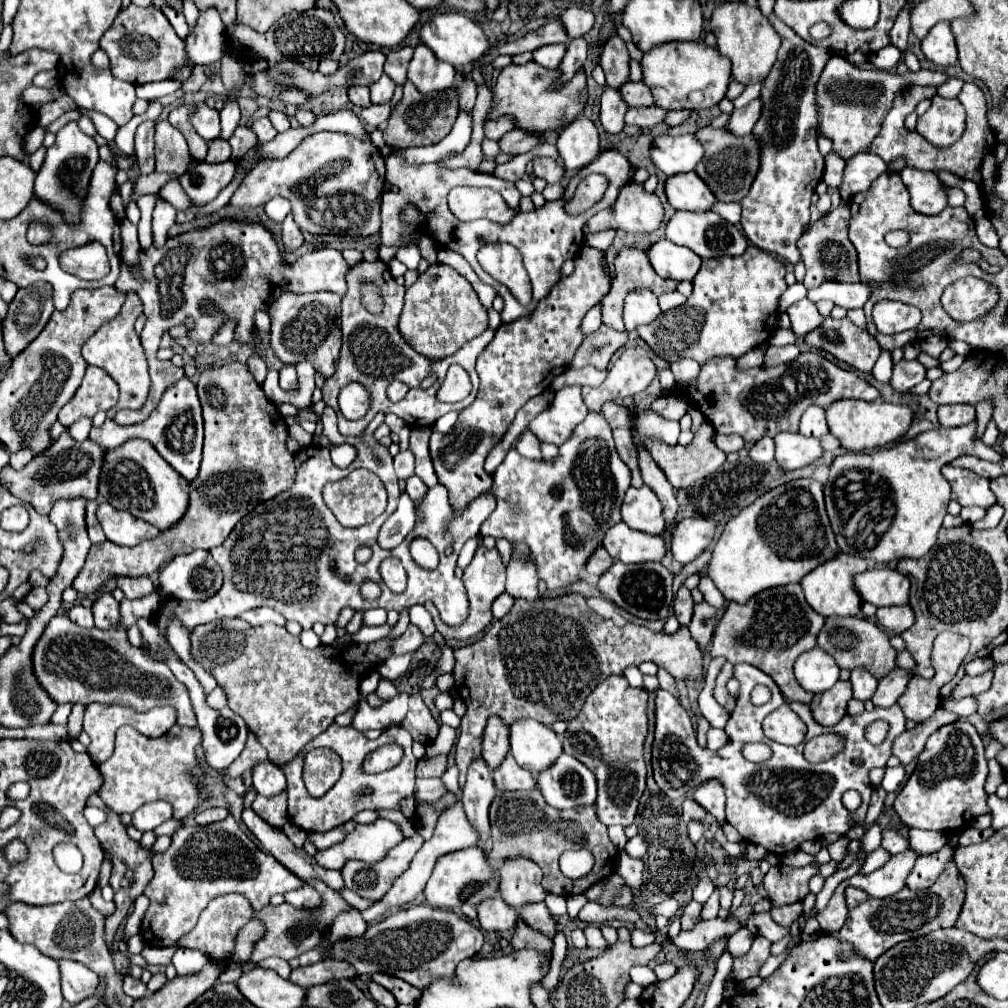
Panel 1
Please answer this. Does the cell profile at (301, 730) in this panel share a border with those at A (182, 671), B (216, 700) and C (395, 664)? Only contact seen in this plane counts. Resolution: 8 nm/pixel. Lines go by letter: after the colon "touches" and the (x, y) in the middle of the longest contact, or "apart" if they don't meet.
A: touches (239, 717)
B: touches (225, 693)
C: touches (383, 660)

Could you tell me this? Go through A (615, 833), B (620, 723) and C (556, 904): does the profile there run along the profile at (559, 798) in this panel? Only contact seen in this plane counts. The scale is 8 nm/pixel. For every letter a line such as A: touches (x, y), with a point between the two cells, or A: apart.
A: apart
B: touches (589, 769)
C: apart

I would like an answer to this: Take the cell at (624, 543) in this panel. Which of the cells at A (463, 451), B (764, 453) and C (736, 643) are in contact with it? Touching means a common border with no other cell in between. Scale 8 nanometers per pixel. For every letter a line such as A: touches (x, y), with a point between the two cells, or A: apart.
A: apart
B: apart
C: apart

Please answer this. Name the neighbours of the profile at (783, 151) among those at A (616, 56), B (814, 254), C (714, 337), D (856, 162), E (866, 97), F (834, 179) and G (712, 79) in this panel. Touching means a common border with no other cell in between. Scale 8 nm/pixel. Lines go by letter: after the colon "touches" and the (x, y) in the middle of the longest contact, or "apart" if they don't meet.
A: apart
B: touches (797, 246)
C: touches (766, 251)
D: apart
E: touches (817, 94)
F: touches (823, 167)
G: apart

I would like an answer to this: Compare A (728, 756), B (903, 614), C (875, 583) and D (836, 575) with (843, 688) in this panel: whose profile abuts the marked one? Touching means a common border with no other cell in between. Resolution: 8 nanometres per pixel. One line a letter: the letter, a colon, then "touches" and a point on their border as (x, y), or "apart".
A: touches (838, 721)
B: apart
C: apart
D: apart

